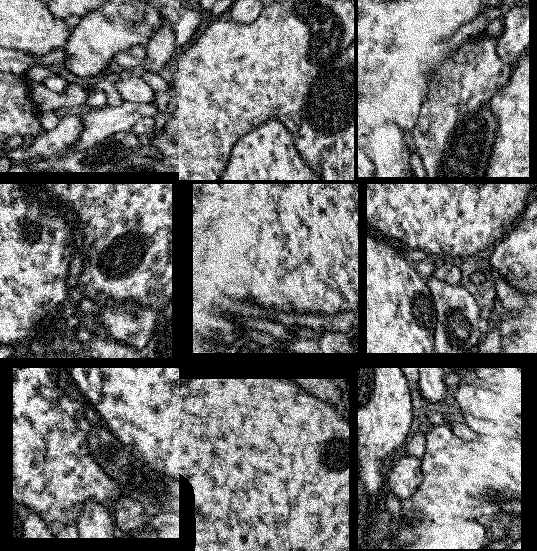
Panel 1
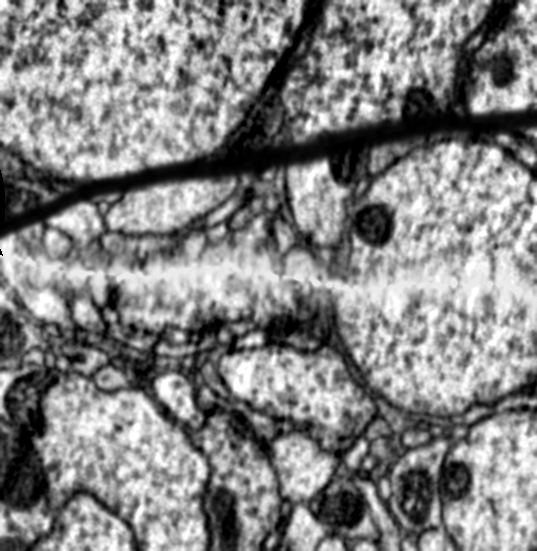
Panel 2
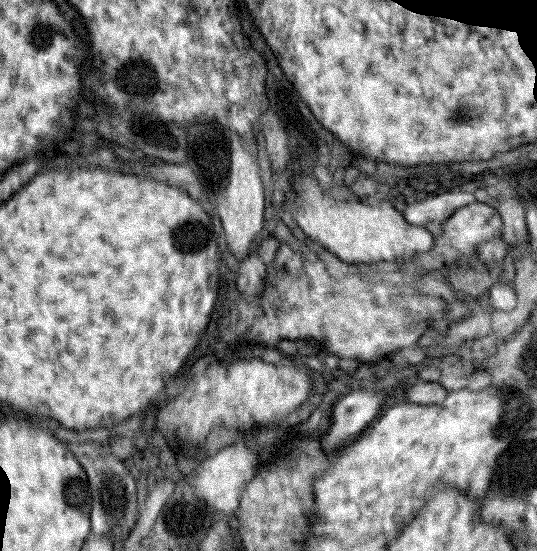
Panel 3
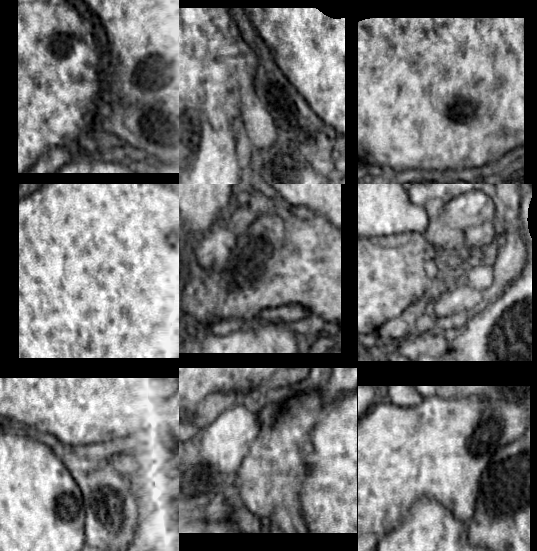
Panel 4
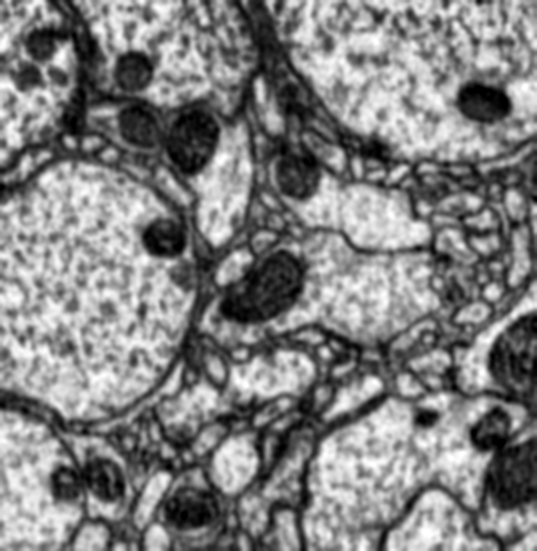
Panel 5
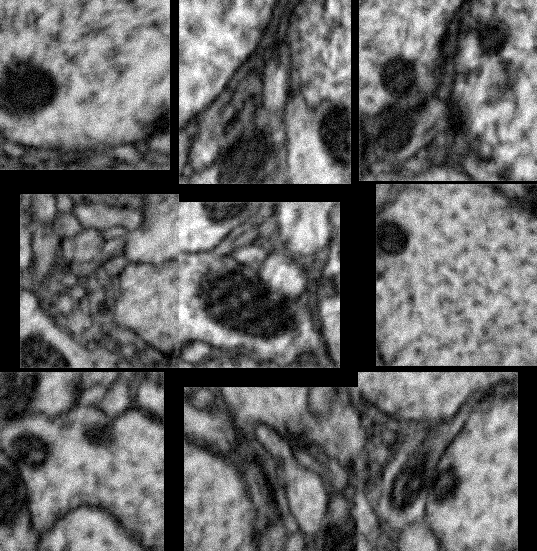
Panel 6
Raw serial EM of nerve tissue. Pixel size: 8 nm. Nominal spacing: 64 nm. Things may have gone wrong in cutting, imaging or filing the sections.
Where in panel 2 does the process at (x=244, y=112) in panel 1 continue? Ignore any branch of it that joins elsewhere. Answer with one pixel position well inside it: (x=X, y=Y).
(x=119, y=447)

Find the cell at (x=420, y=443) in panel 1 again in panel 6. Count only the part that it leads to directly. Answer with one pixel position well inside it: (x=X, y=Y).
(x=249, y=255)

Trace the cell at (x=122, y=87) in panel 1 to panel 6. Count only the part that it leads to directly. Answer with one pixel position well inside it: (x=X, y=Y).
(x=62, y=304)

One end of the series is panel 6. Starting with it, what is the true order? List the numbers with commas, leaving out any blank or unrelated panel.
6, 5, 4, 3, 2, 1

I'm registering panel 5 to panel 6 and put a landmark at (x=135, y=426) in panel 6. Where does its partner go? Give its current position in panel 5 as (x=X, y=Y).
(x=390, y=411)

